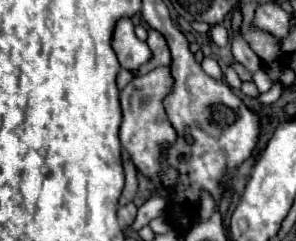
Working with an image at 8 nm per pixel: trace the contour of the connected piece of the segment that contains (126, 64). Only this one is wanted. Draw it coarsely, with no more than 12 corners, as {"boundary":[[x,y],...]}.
{"boundary":[[120,19],[112,47],[124,69],[138,69],[150,49],[134,35],[130,19]]}

